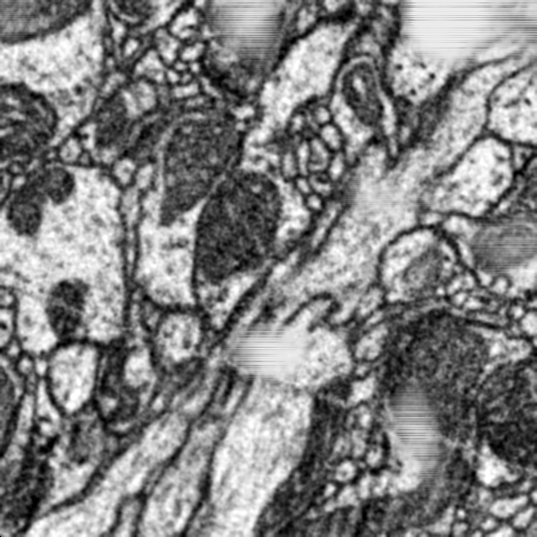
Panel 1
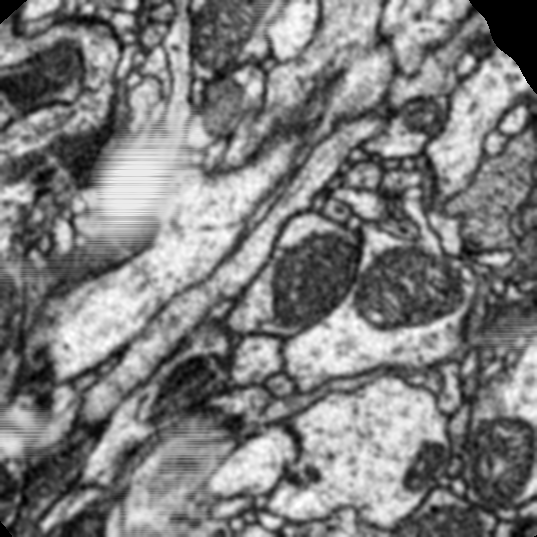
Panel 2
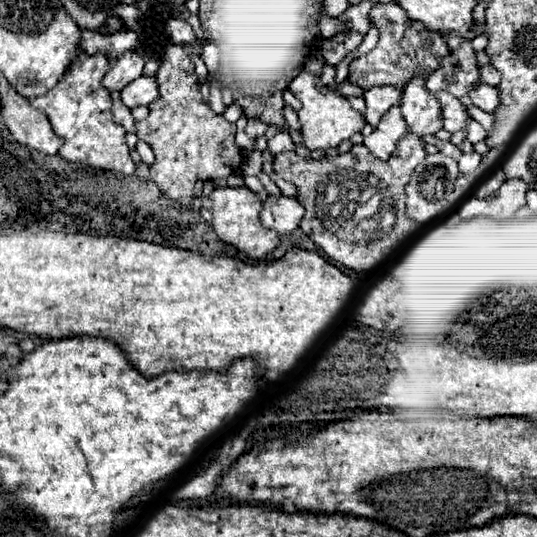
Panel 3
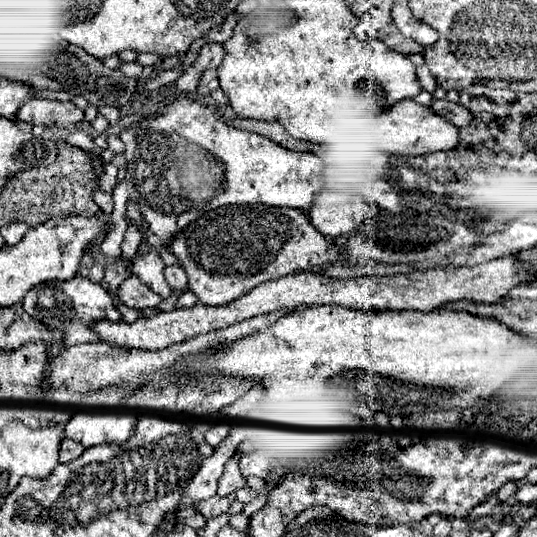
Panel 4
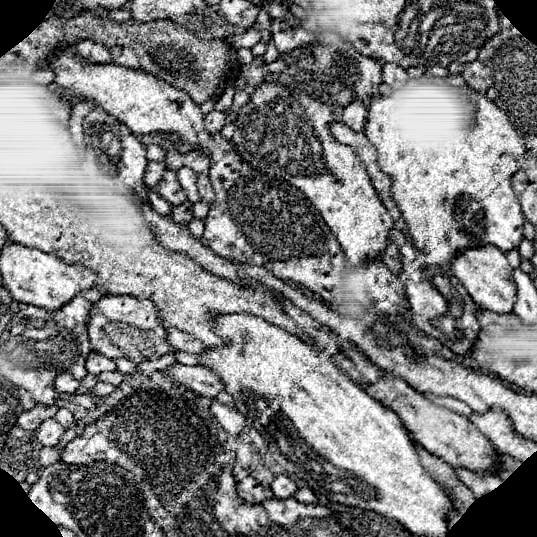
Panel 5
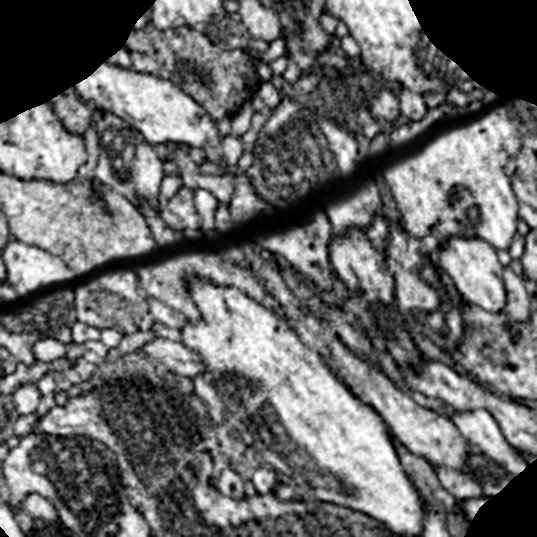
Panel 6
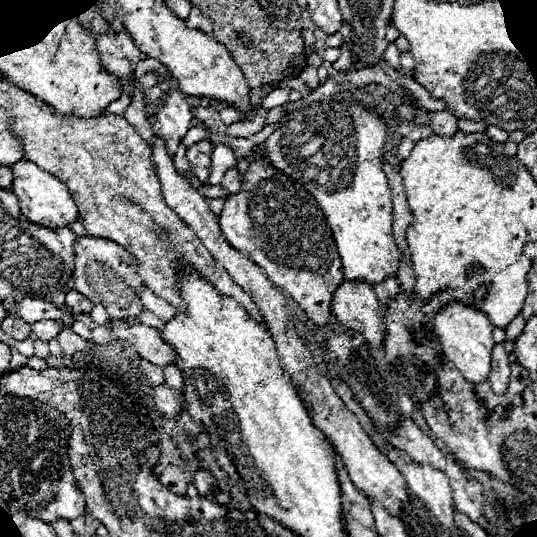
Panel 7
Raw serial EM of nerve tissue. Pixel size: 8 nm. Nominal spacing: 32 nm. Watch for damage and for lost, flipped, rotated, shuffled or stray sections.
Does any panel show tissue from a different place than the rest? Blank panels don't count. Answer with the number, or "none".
3

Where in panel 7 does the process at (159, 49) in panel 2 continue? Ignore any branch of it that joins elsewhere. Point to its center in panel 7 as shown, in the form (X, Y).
(47, 330)

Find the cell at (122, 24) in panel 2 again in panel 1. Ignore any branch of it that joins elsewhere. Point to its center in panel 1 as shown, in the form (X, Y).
(533, 324)

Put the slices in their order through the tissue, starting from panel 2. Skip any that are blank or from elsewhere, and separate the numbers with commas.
2, 4, 7, 6, 5, 1

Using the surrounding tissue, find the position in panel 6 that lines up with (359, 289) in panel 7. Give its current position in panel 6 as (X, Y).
(349, 235)

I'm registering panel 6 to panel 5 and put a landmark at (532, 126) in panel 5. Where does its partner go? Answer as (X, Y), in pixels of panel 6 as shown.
(533, 126)

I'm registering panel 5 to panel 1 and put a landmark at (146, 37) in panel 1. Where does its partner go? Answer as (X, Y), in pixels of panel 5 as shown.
(278, 8)

